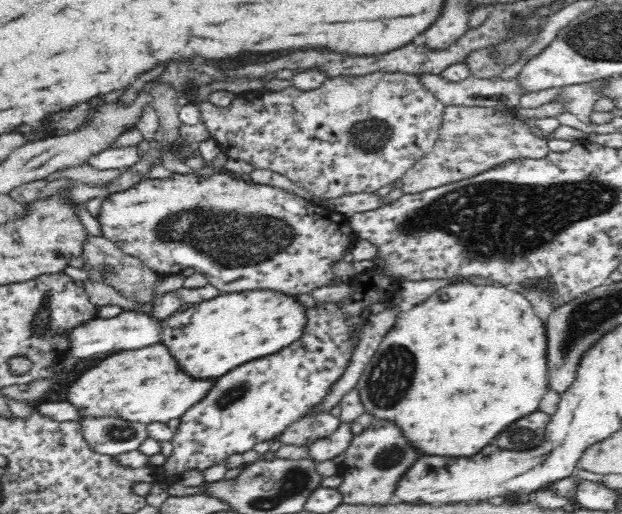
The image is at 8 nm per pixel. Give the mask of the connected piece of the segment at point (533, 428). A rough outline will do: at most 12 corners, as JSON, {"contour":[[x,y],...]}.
{"contour":[[535,411],[497,434],[505,450],[531,450],[545,436],[550,416]]}

